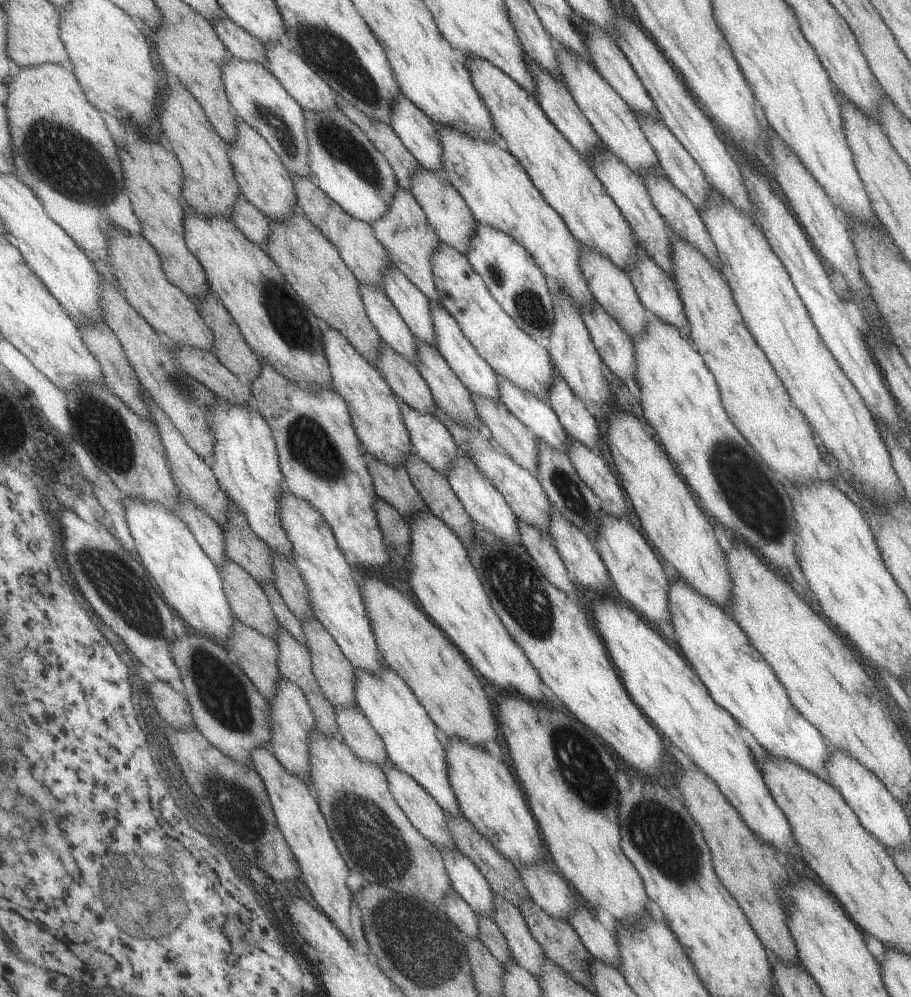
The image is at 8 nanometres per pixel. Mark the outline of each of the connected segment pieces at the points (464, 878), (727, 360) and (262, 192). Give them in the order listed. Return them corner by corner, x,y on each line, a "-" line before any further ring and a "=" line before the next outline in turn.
440,847
439,851
455,893
461,896
476,914
493,918
494,892
477,866
458,849
=
672,234
671,259
673,281
677,286
683,302
683,311
687,318
688,338
695,349
702,355
708,370
714,375
719,388
721,403
731,418
732,424
744,434
744,438
758,450
762,460
778,474
782,474
790,482
812,482
820,480
816,465
820,460
818,445
814,443
813,430
805,416
792,402
784,383
778,378
766,358
764,351
756,344
754,337
743,322
739,308
736,306
732,289
728,286
723,274
695,246
683,241
678,235
=
236,118
236,136
231,145
227,144
227,153
229,161
232,163
232,168
236,177
236,182
239,184
241,196
250,204
253,204
260,212
263,212
268,220
283,221
287,219
294,210
296,210
294,183
290,171
284,166
284,163
278,158
272,147
244,121

